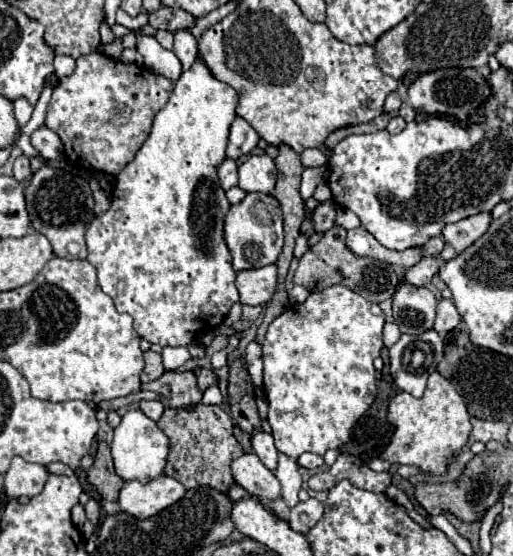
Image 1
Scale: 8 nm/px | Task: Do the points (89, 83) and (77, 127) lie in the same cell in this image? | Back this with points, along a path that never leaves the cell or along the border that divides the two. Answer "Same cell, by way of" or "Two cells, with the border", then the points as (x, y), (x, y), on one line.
Same cell, by way of (84, 105)

